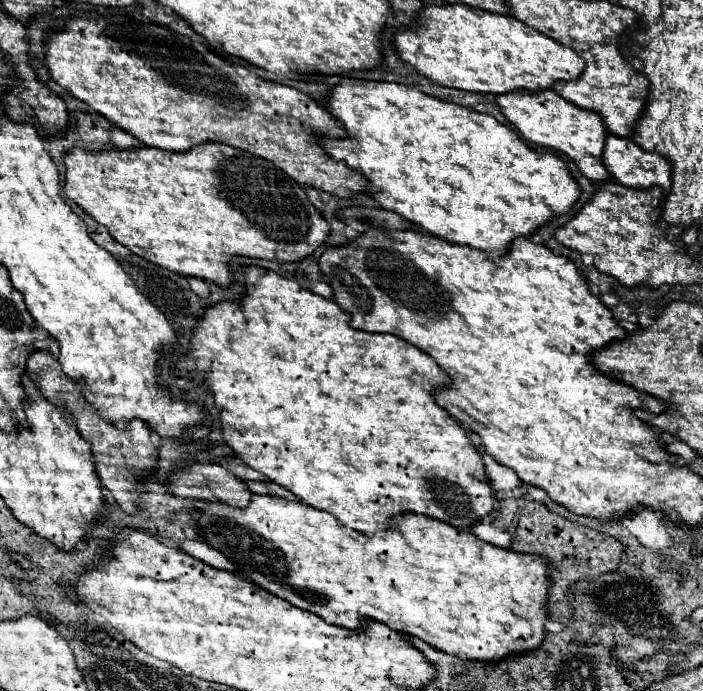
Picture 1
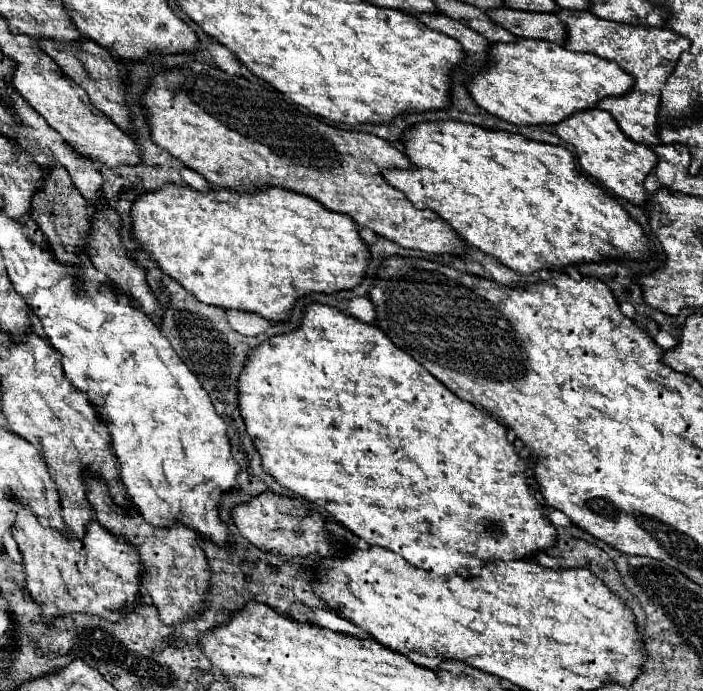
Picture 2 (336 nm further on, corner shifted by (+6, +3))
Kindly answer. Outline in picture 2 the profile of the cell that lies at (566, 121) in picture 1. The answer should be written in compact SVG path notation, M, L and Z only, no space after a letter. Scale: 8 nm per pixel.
M600 109L578 111L566 117L562 123L556 123L554 133L576 149L582 169L594 179L598 179L604 187L612 189L618 197L634 205L642 205L648 199L648 193L642 183L644 177L656 165L656 155L652 153L650 147L628 139L608 111L600 111Z

